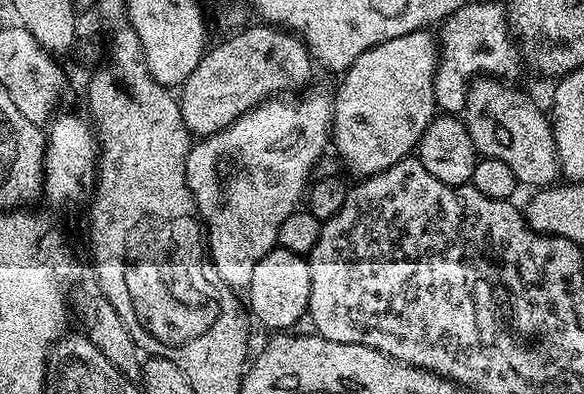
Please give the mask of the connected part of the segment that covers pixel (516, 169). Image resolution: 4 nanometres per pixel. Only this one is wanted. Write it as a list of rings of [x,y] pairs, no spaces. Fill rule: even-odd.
[[[494,77],[476,78],[467,88],[467,104],[461,108],[462,121],[482,158],[505,161],[516,180],[528,183],[531,189],[550,187],[561,175],[551,120],[544,108],[542,111],[525,92],[511,86],[515,85]]]

